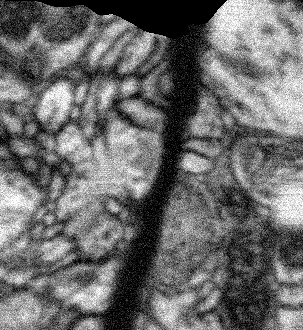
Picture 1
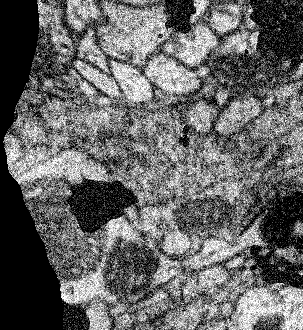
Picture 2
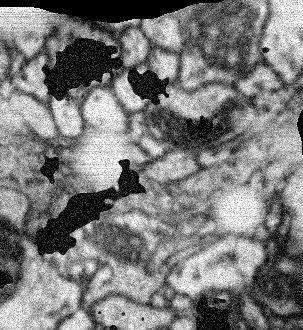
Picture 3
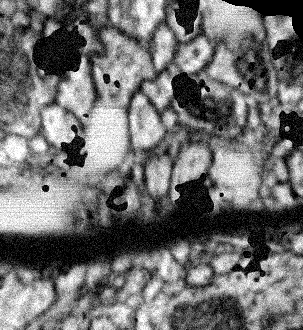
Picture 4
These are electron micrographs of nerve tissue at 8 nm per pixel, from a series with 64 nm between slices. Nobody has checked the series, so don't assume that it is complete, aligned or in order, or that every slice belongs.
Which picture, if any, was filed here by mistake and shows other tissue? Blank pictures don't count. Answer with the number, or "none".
1

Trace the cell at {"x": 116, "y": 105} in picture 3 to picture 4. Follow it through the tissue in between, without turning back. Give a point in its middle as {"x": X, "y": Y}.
{"x": 144, "y": 126}

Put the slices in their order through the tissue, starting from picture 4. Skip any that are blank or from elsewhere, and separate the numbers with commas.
4, 2, 3

